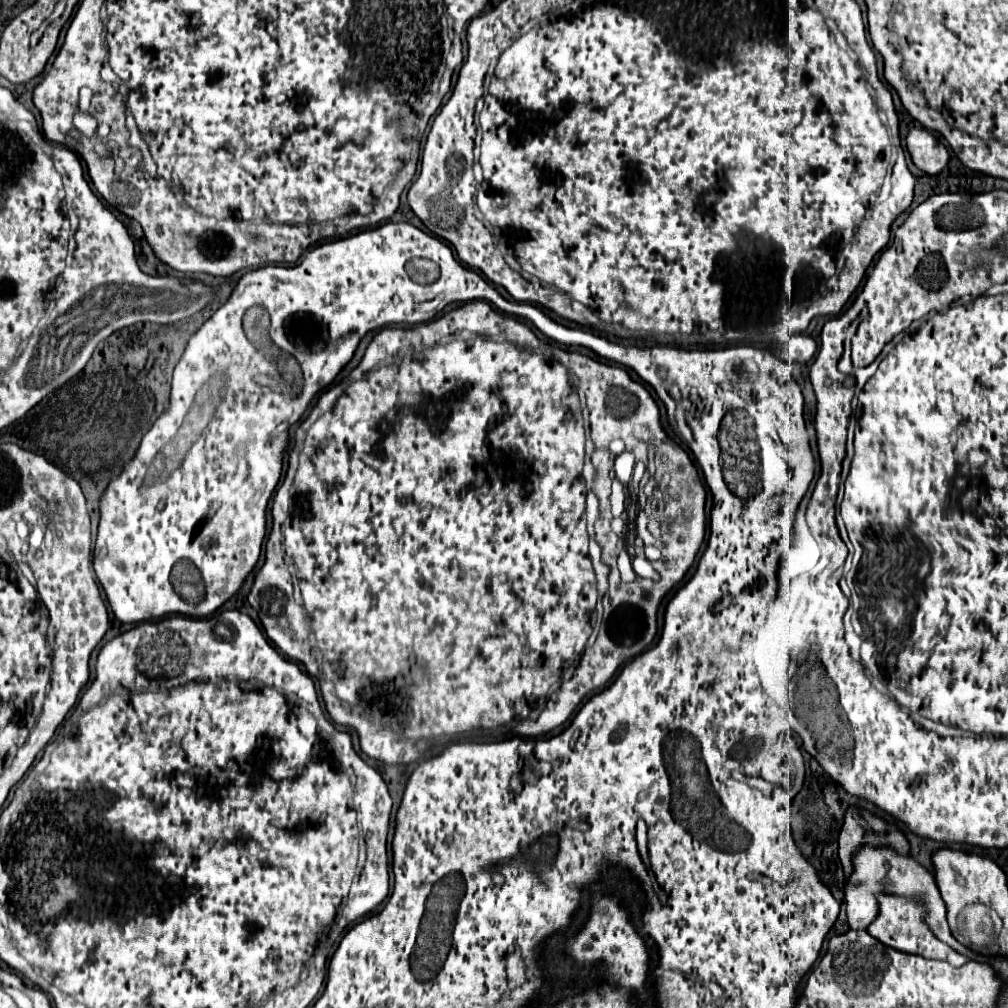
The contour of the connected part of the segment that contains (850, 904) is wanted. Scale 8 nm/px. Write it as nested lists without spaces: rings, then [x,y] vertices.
[[[858,846],[854,850],[854,856],[852,856],[852,874],[846,876],[844,880],[844,902],[846,902],[846,918],[848,918],[848,926],[850,928],[866,928],[876,912],[878,912],[878,906],[876,906],[876,900],[874,900],[874,894],[878,890],[886,890],[890,894],[906,894],[906,896],[912,896],[916,900],[924,900],[928,904],[928,926],[932,928],[932,932],[942,940],[946,942],[948,946],[952,946],[956,952],[980,962],[982,954],[976,954],[972,952],[970,948],[966,948],[964,944],[960,944],[950,928],[948,928],[948,920],[946,920],[946,906],[944,906],[944,900],[940,896],[940,890],[936,886],[936,880],[934,880],[934,874],[930,870],[924,870],[924,866],[920,866],[920,862],[916,862],[910,854],[900,854],[898,850],[892,850],[890,846]]]

